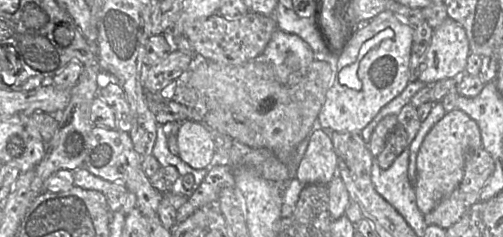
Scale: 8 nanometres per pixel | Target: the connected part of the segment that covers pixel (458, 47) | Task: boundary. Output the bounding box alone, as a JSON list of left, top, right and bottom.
[418,17,470,84]

